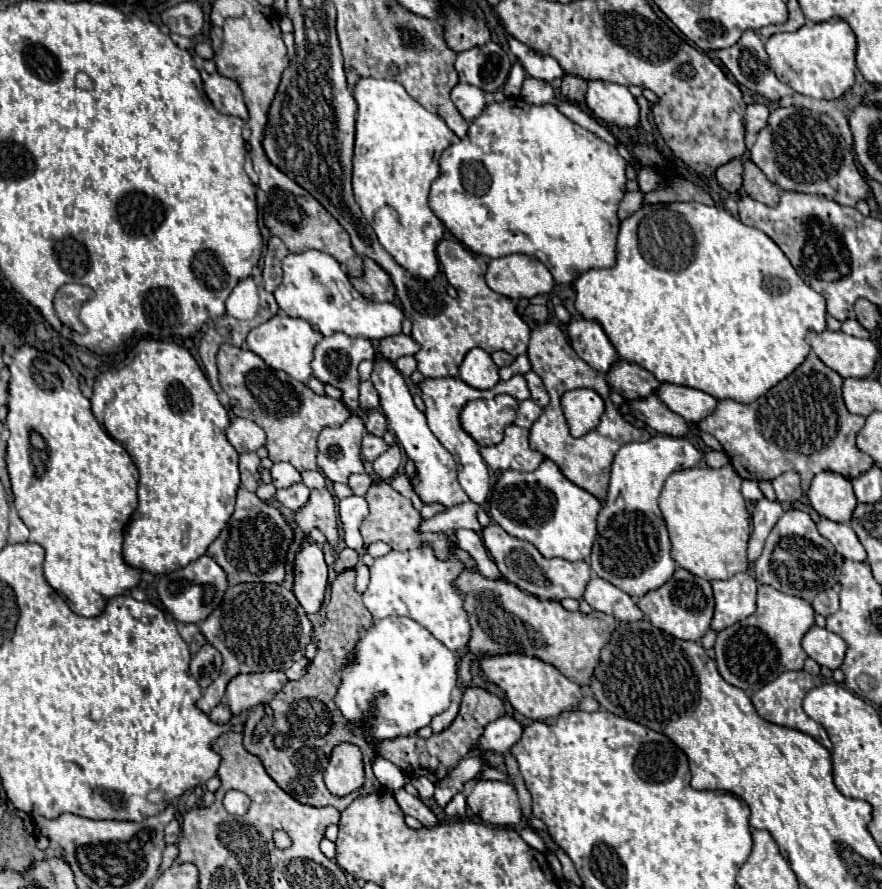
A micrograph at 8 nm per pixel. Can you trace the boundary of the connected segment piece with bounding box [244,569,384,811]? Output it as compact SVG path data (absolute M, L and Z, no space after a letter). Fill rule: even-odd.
M346 569L338 573L336 581L332 583L330 603L326 607L326 621L318 629L314 629L314 639L318 641L318 653L312 659L308 673L298 681L288 681L270 703L274 711L274 725L268 729L268 733L258 743L252 739L256 725L264 717L262 707L250 711L250 717L244 723L244 747L262 761L268 775L276 781L280 789L284 789L288 795L292 795L296 801L304 805L312 807L332 805L338 811L346 809L360 795L372 795L384 791L372 771L372 759L376 759L376 753L372 751L372 747L368 747L368 743L364 743L364 739L360 739L360 735L356 735L356 731L348 731L348 723L344 723L344 715L340 715L340 709L334 703L336 691L340 687L340 667L344 665L344 659L352 655L352 647L356 647L356 635L372 627L374 623L370 611L364 607L362 597L354 587L354 579L356 579L354 569ZM342 741L356 743L362 749L366 763L366 781L362 789L346 797L334 797L326 789L322 773L324 767L328 765L332 747Z

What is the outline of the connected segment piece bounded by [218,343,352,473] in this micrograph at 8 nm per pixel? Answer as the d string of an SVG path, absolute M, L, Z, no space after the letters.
M222 343L218 351L218 375L220 385L230 397L230 409L238 417L252 419L266 431L268 457L292 463L300 473L318 469L316 465L316 439L324 427L340 427L352 415L344 409L344 403L324 395L316 395L304 383L284 375L284 371L272 371L254 351Z

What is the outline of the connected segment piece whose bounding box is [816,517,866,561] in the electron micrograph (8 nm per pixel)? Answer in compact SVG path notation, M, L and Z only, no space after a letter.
M820 517L816 521L816 527L820 531L820 535L824 535L840 555L844 555L846 559L852 561L864 561L866 559L866 551L862 547L862 543L858 541L854 529L848 523L834 523L826 517Z

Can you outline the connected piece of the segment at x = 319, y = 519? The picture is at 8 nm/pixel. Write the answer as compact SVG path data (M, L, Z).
M314 489L310 493L310 501L296 513L294 521L304 533L310 533L312 527L318 527L326 539L336 539L336 535L340 535L334 495L328 489Z

